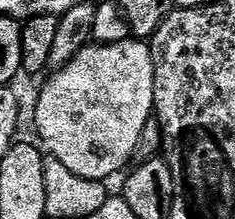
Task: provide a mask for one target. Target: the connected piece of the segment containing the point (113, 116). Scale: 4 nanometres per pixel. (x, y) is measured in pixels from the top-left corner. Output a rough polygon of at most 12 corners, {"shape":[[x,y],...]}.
{"shape":[[93,43],[36,100],[47,155],[107,181],[156,107],[151,47]]}

